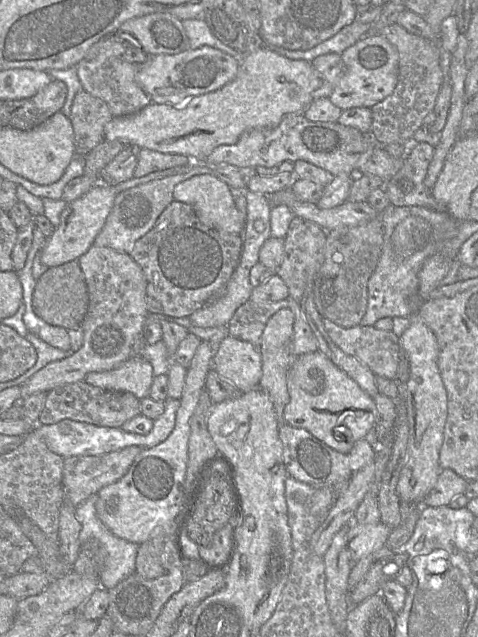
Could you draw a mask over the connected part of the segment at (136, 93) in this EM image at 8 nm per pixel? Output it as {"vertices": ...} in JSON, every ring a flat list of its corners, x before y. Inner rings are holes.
{"vertices":[[107,34,104,36,104,47,96,58,84,58,76,65,83,90,106,102,113,117,136,113,151,103,148,94,136,81,140,65,122,59,125,50,123,42,116,34]]}

